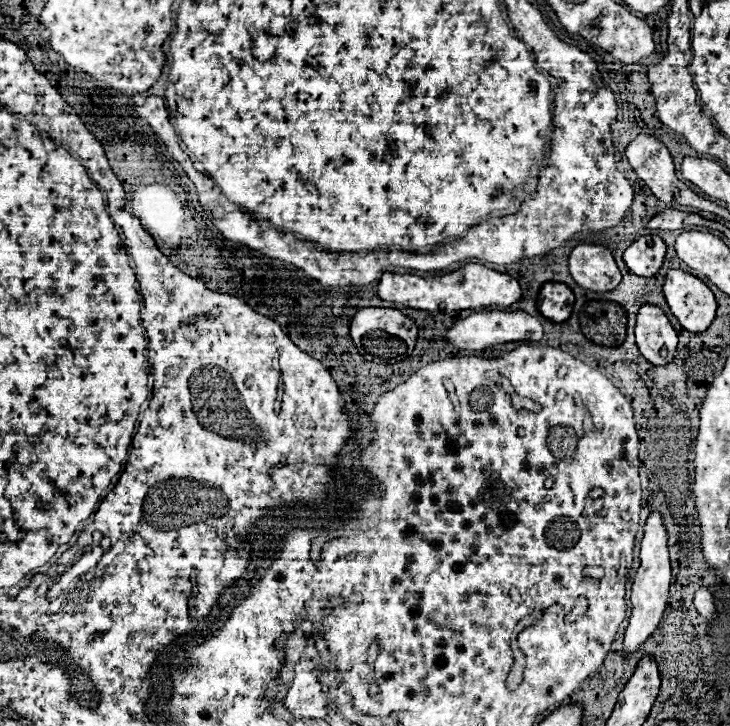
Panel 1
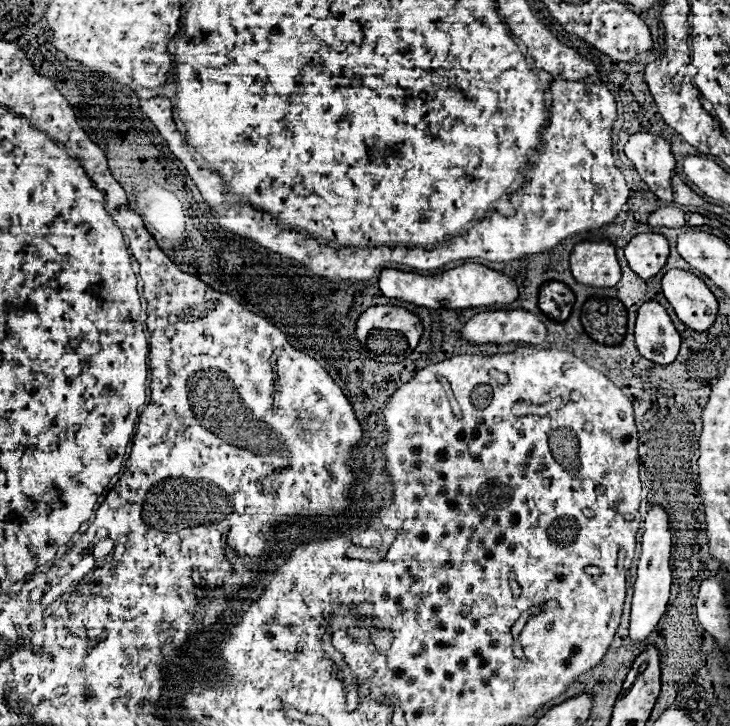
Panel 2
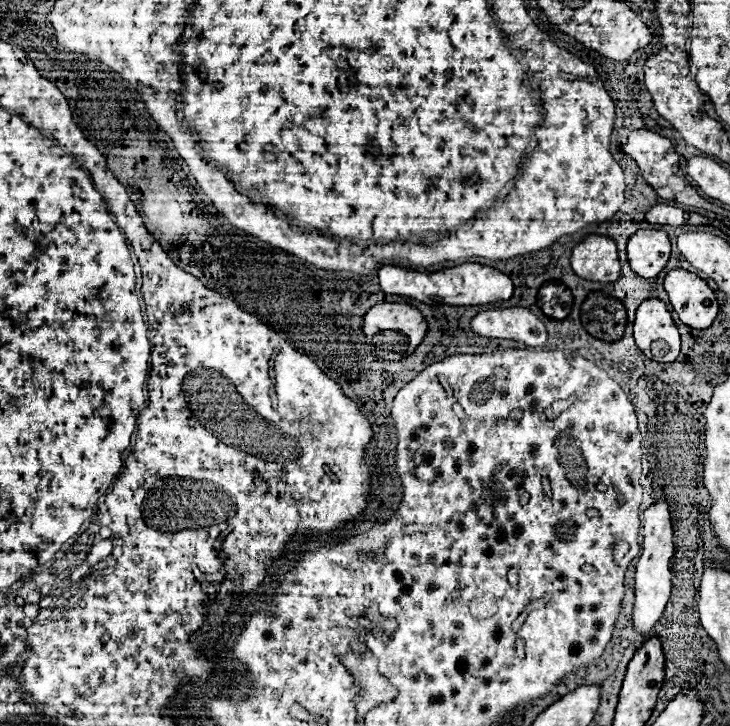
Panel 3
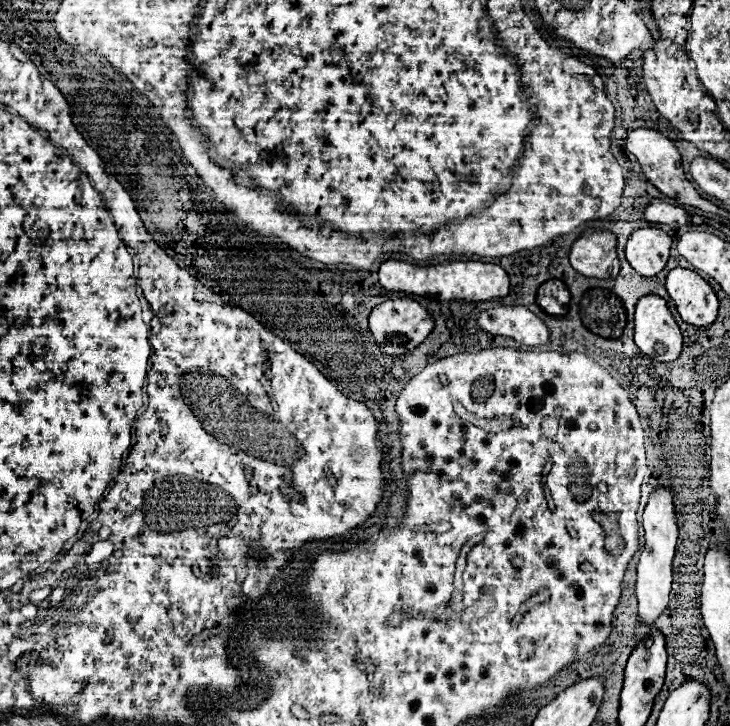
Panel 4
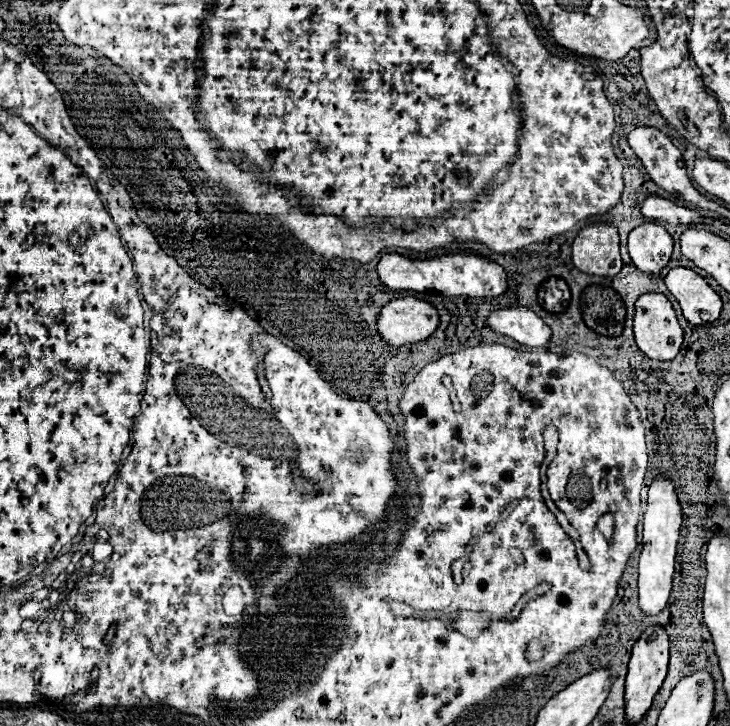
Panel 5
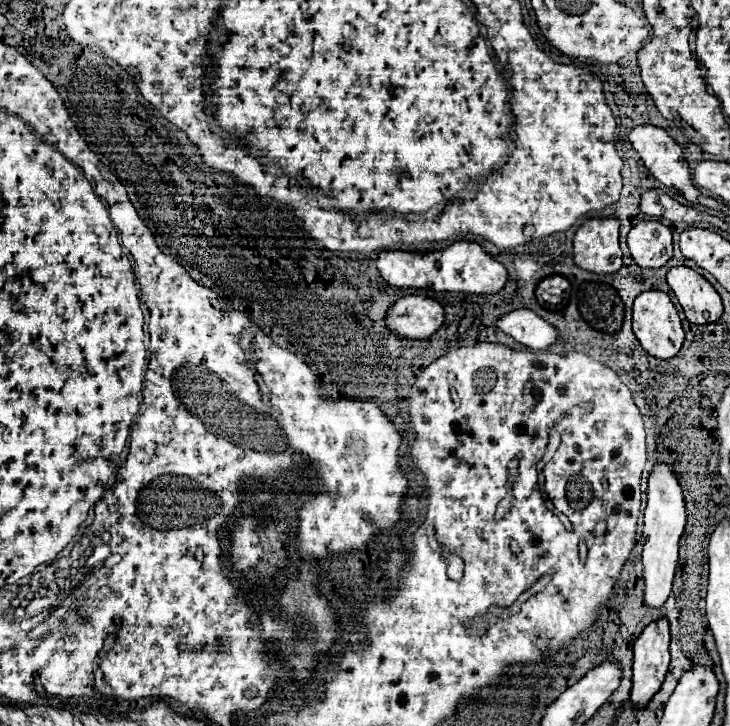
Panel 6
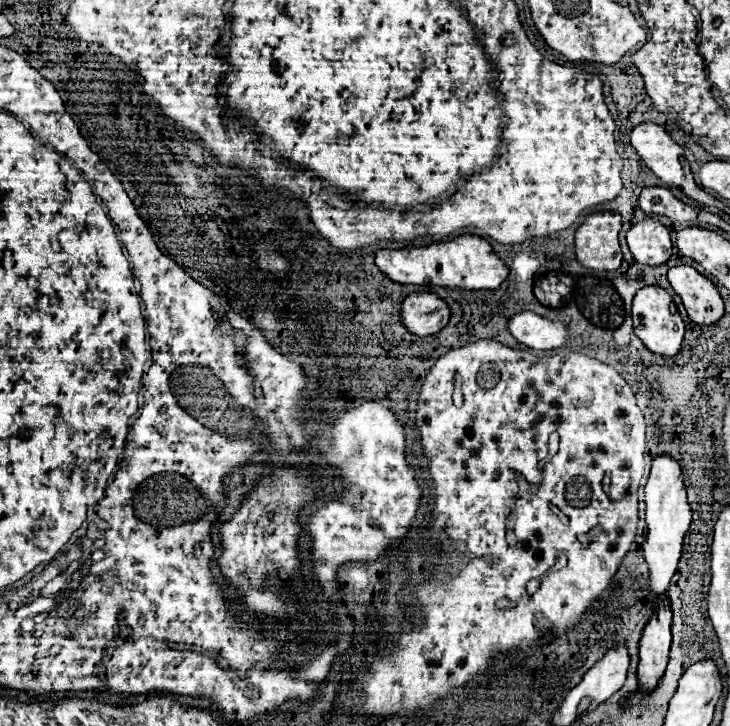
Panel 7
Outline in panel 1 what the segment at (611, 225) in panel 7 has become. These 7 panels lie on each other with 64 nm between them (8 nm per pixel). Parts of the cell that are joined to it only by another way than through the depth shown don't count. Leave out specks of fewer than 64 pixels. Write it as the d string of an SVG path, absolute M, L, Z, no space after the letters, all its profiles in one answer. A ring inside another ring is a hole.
M580 244L570 254L570 276L590 292L610 292L622 280L610 248Z

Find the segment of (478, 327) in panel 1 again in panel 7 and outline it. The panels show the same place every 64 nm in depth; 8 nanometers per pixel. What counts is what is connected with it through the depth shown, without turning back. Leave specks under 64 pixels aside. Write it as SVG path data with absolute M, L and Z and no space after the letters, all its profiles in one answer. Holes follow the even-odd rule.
M530 310L514 314L506 328L510 334L534 350L552 350L560 348L568 340L568 328L562 322L552 322L544 316L538 316Z

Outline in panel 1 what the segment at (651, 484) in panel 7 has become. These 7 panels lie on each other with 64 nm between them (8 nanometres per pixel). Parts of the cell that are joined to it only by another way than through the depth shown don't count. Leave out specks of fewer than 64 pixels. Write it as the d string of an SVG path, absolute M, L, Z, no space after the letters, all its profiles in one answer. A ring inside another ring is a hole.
M652 512L650 518L646 520L644 528L644 538L640 544L640 568L632 586L632 614L630 622L624 634L624 656L630 658L656 630L656 626L662 620L662 614L666 610L668 602L668 586L670 586L670 560L668 560L668 536L666 528L662 524L662 518L658 512Z

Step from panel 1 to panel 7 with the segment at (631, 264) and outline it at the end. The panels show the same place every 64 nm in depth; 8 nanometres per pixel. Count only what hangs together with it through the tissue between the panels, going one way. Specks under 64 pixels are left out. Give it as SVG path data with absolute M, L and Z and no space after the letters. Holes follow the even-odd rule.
M646 218L634 224L626 234L630 252L638 264L660 266L672 256L672 240L670 228L660 224L658 220Z

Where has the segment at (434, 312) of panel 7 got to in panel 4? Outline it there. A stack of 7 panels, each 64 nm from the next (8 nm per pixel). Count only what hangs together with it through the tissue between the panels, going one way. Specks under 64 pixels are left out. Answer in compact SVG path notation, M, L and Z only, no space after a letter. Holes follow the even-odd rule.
M386 300L370 312L368 328L370 328L372 338L376 340L376 344L380 346L380 350L384 354L402 356L426 340L426 336L434 328L434 322L432 322L430 314L414 300Z

